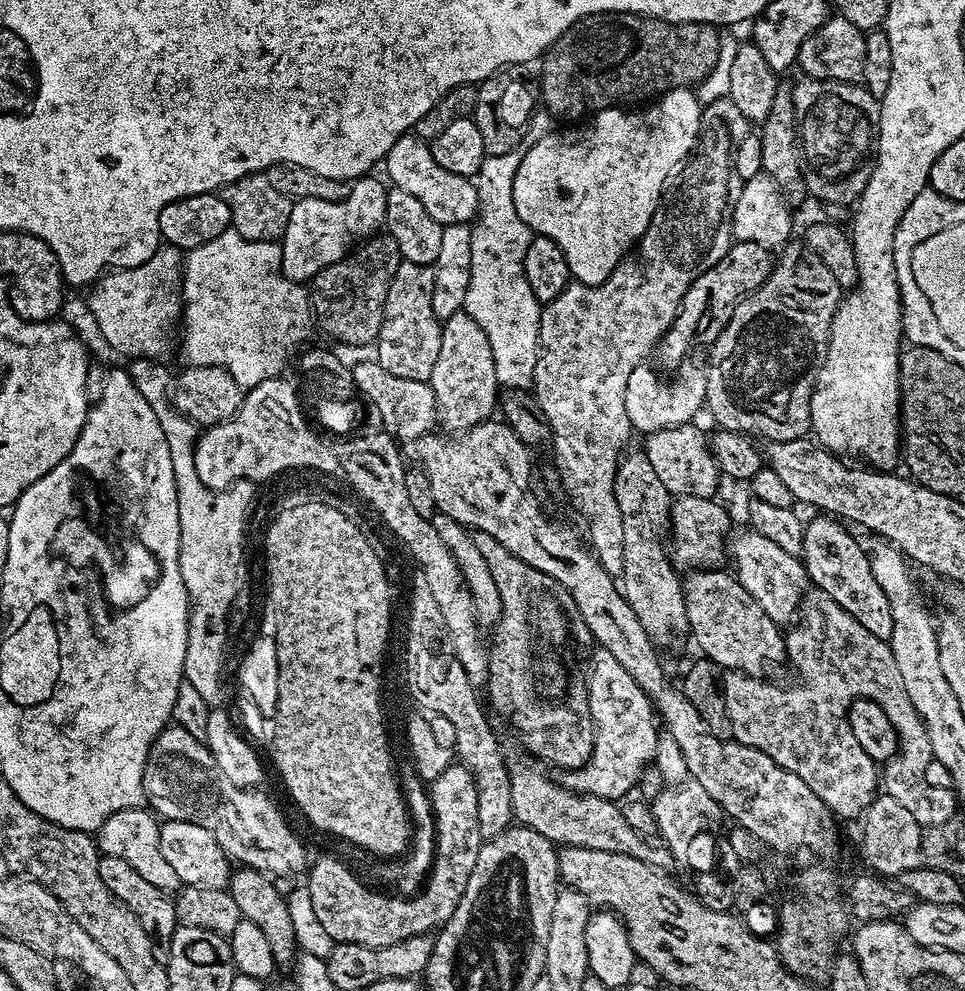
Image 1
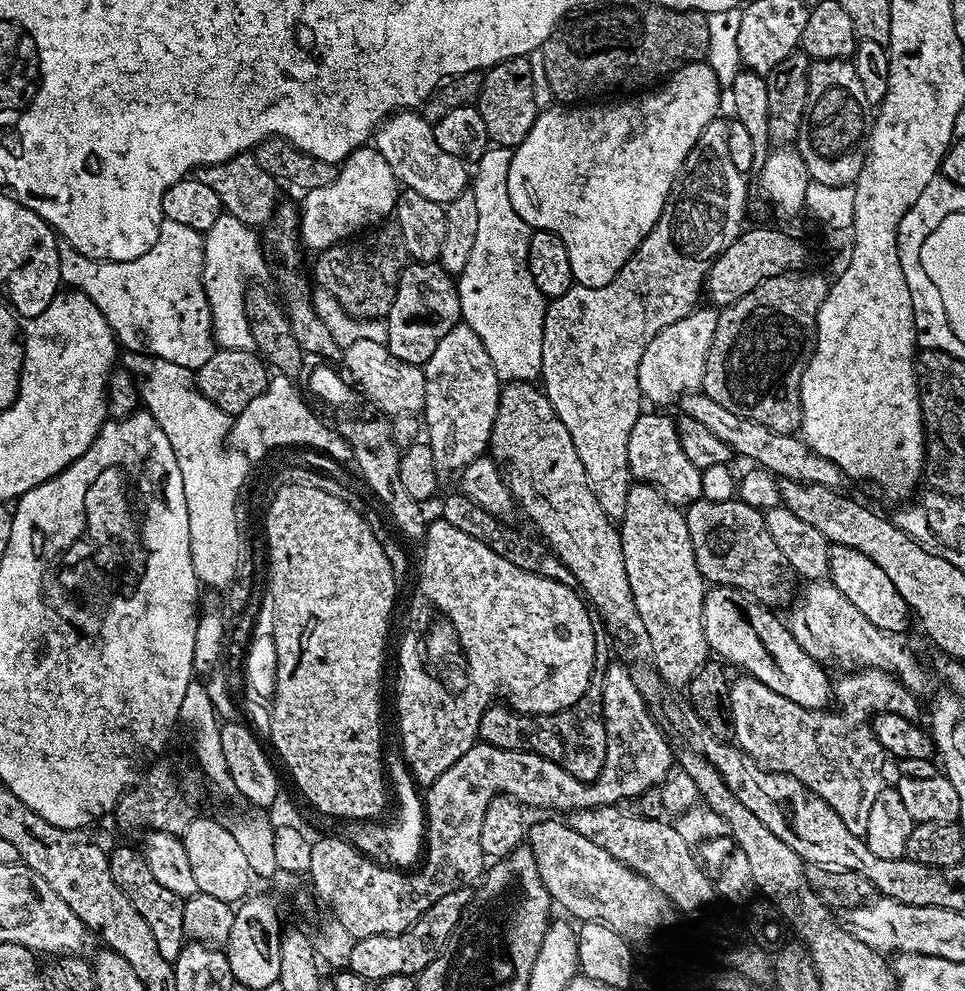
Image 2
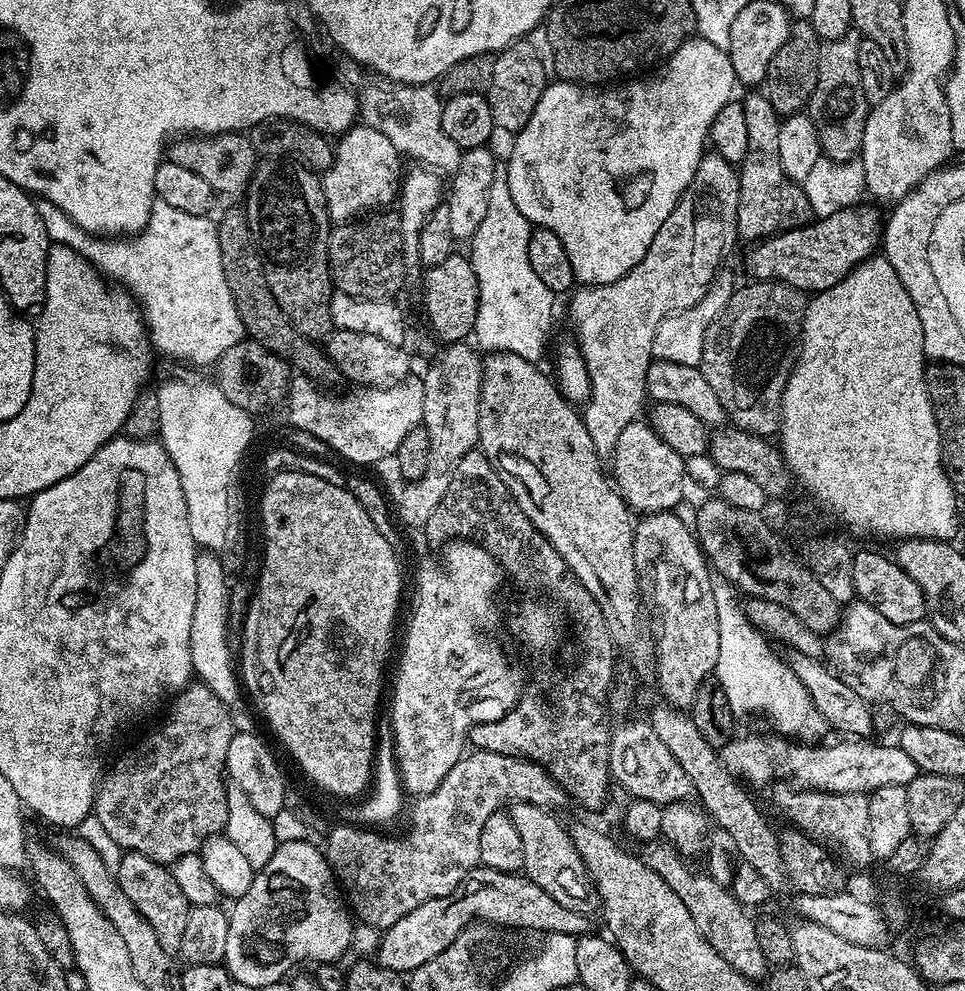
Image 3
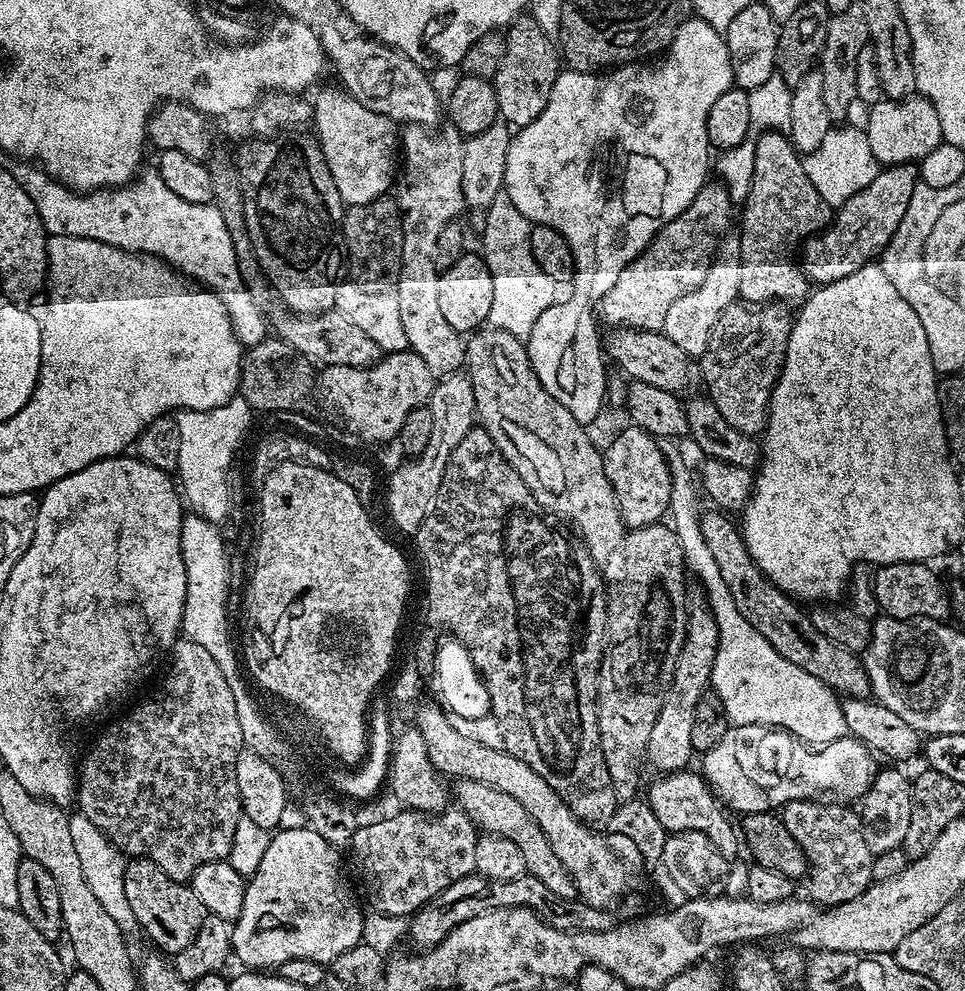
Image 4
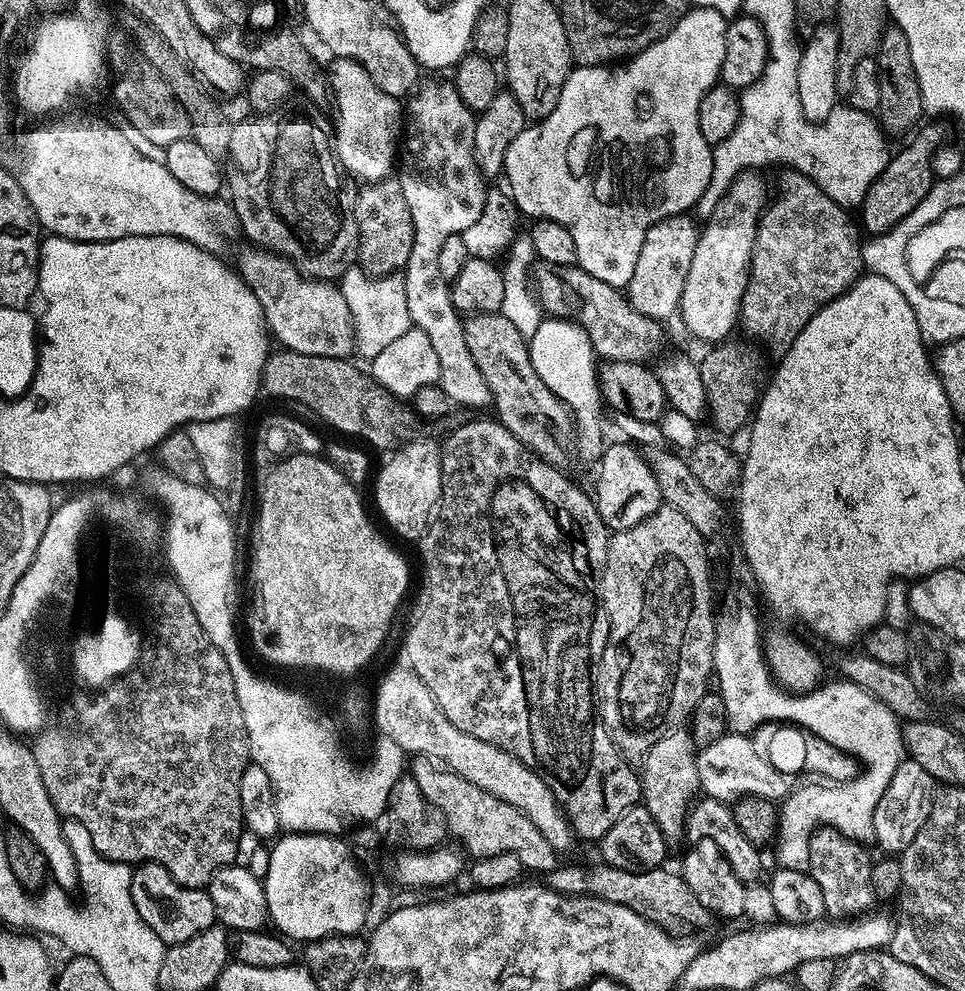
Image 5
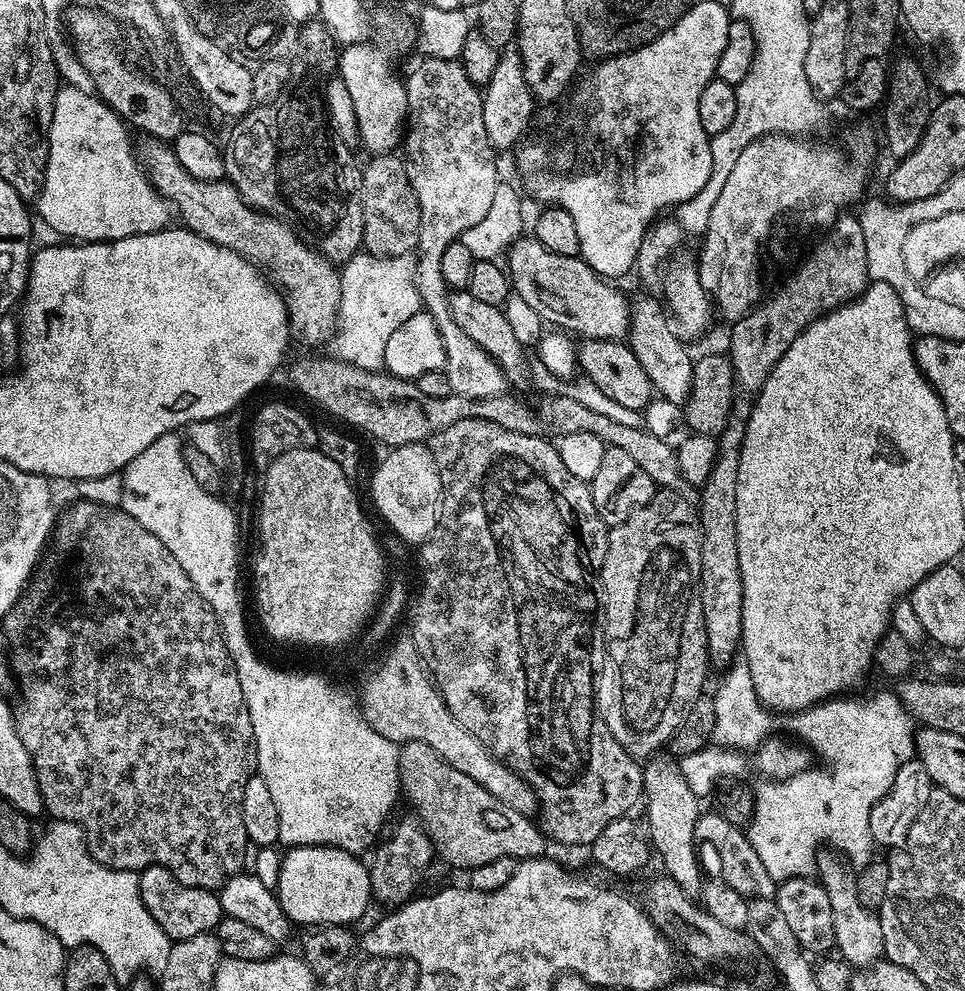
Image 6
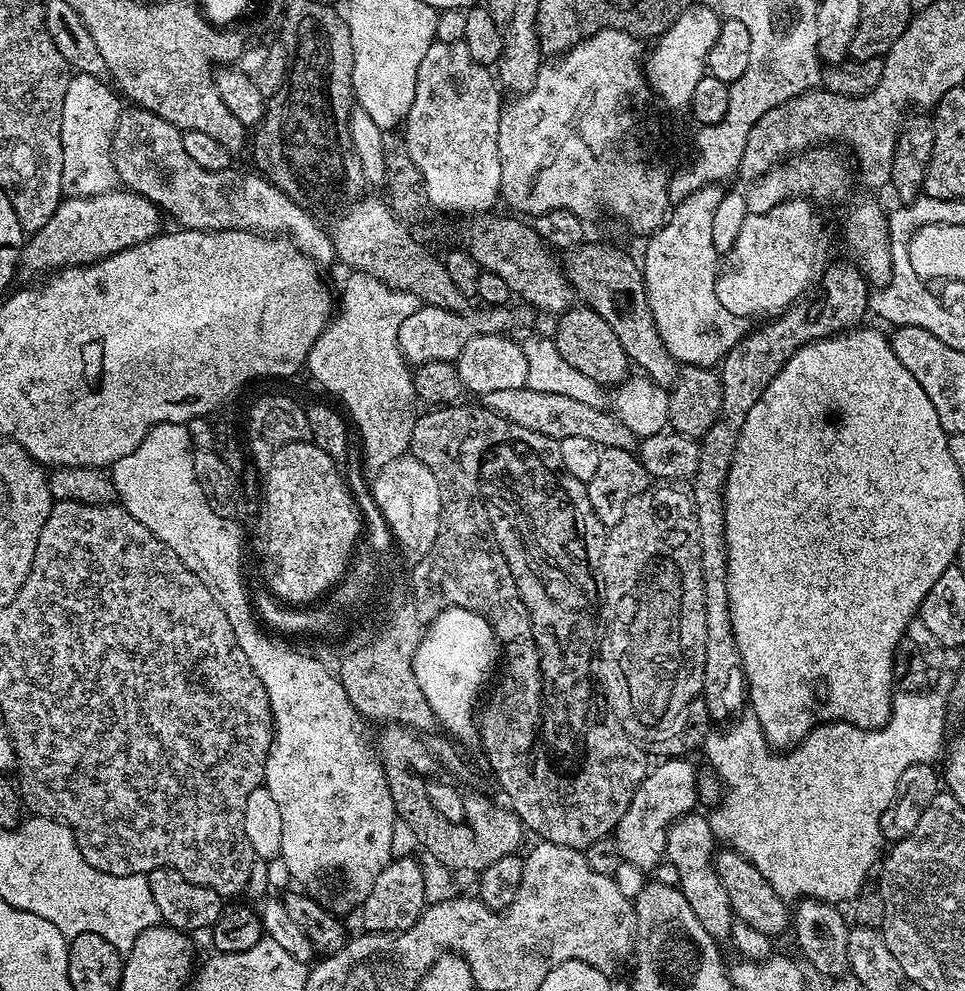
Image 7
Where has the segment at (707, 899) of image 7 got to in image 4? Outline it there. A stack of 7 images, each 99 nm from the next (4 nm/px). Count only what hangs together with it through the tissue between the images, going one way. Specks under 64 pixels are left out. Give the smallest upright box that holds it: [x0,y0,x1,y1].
[646,606,719,773]

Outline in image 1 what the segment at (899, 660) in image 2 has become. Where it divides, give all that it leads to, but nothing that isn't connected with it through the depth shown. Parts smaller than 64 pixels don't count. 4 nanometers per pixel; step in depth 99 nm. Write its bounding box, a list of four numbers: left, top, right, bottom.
[730,530,812,626]

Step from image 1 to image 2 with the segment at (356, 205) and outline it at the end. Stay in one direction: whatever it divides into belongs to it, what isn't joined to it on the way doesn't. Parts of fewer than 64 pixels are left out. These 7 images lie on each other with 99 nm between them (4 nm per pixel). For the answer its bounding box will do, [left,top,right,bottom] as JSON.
[299,146,400,254]

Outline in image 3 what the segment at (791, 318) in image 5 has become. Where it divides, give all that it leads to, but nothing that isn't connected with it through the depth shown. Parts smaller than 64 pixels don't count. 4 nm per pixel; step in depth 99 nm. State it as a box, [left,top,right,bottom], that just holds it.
[735,90,814,242]

